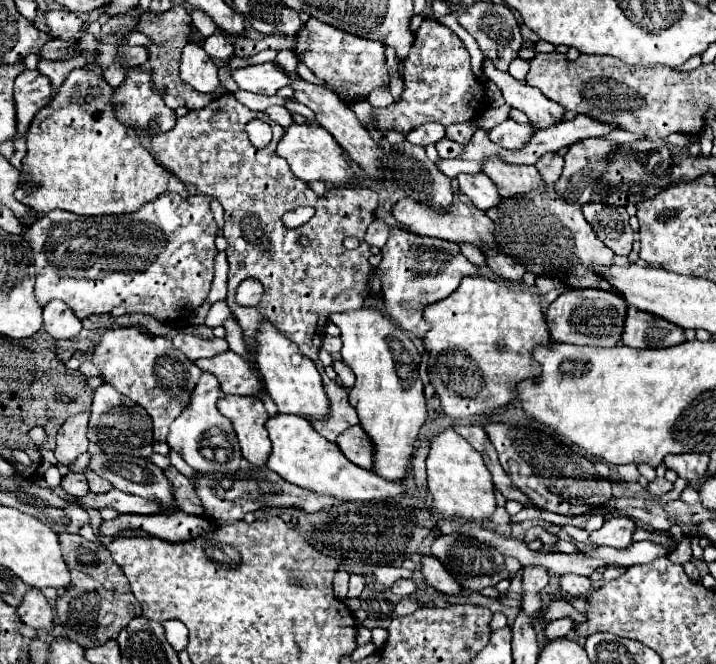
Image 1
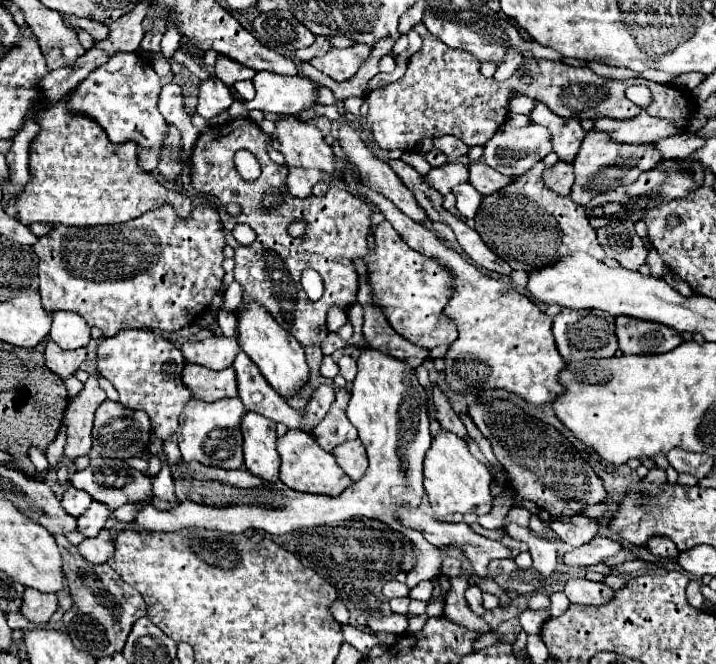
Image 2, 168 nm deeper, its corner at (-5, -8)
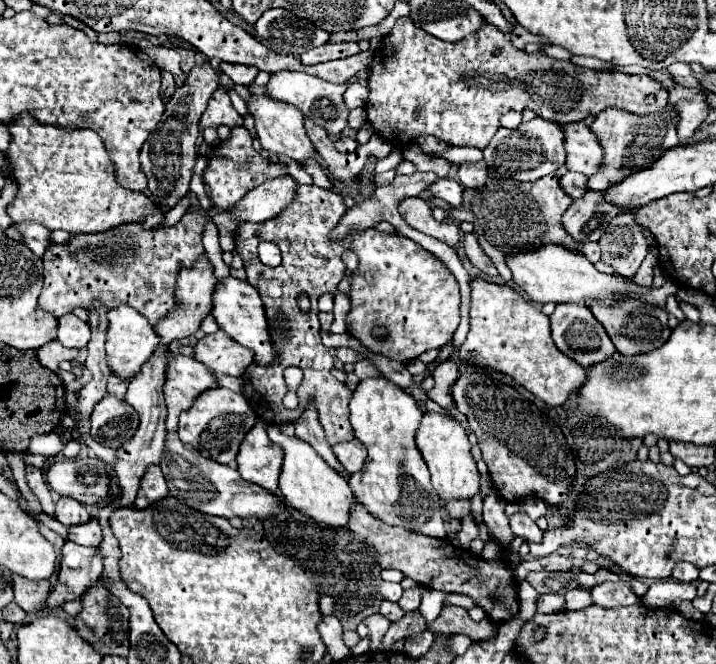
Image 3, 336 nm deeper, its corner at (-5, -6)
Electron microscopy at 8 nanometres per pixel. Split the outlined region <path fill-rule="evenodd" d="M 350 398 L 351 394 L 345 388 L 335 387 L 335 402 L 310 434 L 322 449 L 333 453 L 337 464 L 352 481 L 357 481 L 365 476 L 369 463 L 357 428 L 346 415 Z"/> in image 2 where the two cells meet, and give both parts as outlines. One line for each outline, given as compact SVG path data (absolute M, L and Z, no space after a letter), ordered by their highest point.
M335 387L335 402L320 423L310 430L317 444L327 452L332 452L337 445L345 441L358 439L357 428L346 415L350 398L351 394L345 388Z
M359 438L337 445L332 453L337 464L351 477L352 481L365 476L369 463L365 447Z

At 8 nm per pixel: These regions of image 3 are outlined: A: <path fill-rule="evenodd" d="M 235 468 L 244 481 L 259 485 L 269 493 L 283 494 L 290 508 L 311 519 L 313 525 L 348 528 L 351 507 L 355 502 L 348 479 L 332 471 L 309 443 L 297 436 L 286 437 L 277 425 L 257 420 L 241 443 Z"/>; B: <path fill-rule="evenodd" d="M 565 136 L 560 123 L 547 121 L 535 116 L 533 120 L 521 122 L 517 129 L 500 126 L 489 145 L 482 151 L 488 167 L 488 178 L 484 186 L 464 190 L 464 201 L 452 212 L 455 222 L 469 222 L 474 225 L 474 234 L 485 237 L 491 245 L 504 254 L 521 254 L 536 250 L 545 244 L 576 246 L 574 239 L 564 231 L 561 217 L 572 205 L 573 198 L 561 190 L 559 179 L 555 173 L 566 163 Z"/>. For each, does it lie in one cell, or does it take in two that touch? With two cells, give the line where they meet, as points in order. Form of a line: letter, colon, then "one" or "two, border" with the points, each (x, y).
A: two, border (268, 424), (265, 429), (266, 435), (276, 442), (283, 452), (278, 479), (279, 491)
B: two, border (554, 174), (545, 174), (532, 181), (489, 177)

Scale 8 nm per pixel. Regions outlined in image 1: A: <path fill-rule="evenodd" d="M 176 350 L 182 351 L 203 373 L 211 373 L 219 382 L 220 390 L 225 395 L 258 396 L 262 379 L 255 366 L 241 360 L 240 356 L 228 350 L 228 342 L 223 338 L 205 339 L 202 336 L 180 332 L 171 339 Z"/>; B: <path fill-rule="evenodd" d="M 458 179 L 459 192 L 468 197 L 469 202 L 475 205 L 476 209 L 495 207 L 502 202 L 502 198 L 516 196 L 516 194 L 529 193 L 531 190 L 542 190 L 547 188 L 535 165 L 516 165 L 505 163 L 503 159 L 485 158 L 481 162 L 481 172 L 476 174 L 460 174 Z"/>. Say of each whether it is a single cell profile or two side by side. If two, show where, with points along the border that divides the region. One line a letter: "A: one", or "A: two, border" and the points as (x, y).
A: two, border (228, 350), (213, 356), (200, 357), (193, 361)
B: two, border (480, 172), (492, 182), (501, 198)

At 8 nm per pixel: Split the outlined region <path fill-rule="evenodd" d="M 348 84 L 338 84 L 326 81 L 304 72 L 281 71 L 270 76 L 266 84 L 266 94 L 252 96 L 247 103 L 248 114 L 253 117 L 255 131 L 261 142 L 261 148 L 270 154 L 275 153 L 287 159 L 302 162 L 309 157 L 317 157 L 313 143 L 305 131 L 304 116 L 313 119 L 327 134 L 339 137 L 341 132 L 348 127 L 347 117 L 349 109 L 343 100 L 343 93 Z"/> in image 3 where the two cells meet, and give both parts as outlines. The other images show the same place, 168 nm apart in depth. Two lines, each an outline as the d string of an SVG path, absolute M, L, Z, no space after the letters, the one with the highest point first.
M281 71L270 76L269 83L266 84L266 95L271 99L280 100L290 105L295 105L303 116L310 117L317 125L320 125L327 134L332 137L339 137L341 132L348 127L347 117L349 109L343 100L343 93L348 88L348 84L338 84L326 81L304 72Z
M261 94L252 96L246 106L249 111L248 114L255 119L254 129L263 150L266 149L270 154L278 154L281 158L285 158L283 155L289 155L287 159L294 159L298 162L309 159L309 157L317 157L313 143L305 131L303 113L295 105Z

